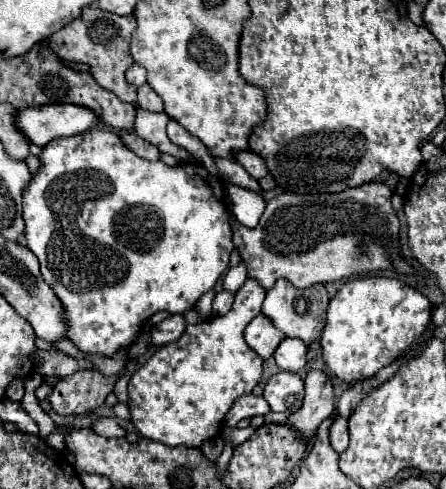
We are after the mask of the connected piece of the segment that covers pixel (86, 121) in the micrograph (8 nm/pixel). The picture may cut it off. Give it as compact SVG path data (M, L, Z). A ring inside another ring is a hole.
M71 103L43 105L37 109L21 109L17 113L19 129L35 145L47 145L53 139L79 135L93 127L99 127L101 123L103 121L95 111Z

